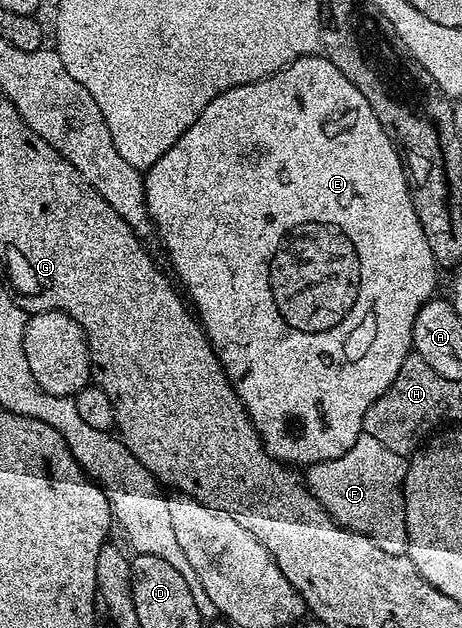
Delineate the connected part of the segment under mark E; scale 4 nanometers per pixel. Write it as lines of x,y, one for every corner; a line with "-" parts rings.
325,55
317,56
298,57
295,61
293,58
283,69
277,69
269,77
240,87
232,87
228,91
216,95
216,99
212,99
212,103
208,103
208,107
204,107
204,111
200,111
200,119
196,119
192,123
192,127
188,127
188,131
184,131
184,135
180,135
180,139
176,139
176,143
172,143
172,147
168,147
168,151
164,151
164,155
160,159
156,159
154,166
145,170
144,173
146,206
150,212
150,219
154,223
157,240
162,240
162,245
166,248
166,257
170,260
175,275
178,276
177,284
184,290
193,312
202,328
206,330
206,338
213,345
222,370
226,373
226,378
230,380
230,385
246,409
246,414
250,416
250,422
254,424
254,430
262,440
262,446
266,448
268,455
272,455
287,467
299,467
298,465
309,467
316,463
324,463
328,459
340,459
340,455
344,455
344,451
348,451
348,447
352,447
352,443
356,443
356,439
363,436
362,420
368,407
372,407
372,403
376,403
376,399
380,399
380,395
384,395
384,391
388,391
392,379
396,379
396,371
400,371
400,363
404,363
406,356
412,352
416,315
420,311
420,307
424,307
424,303
435,296
434,288
438,285
438,273
440,274
440,266
434,260
432,247
428,247
428,239
424,239
424,227
420,227
420,219
416,219
416,207
412,207
408,174
398,146
384,131
384,127
380,123
380,119
376,119
372,107
368,107
368,99
364,99
364,95
360,95
360,91
356,91
356,87
352,87
352,83
348,83
348,79
344,79
344,71
340,71
340,67
332,64

